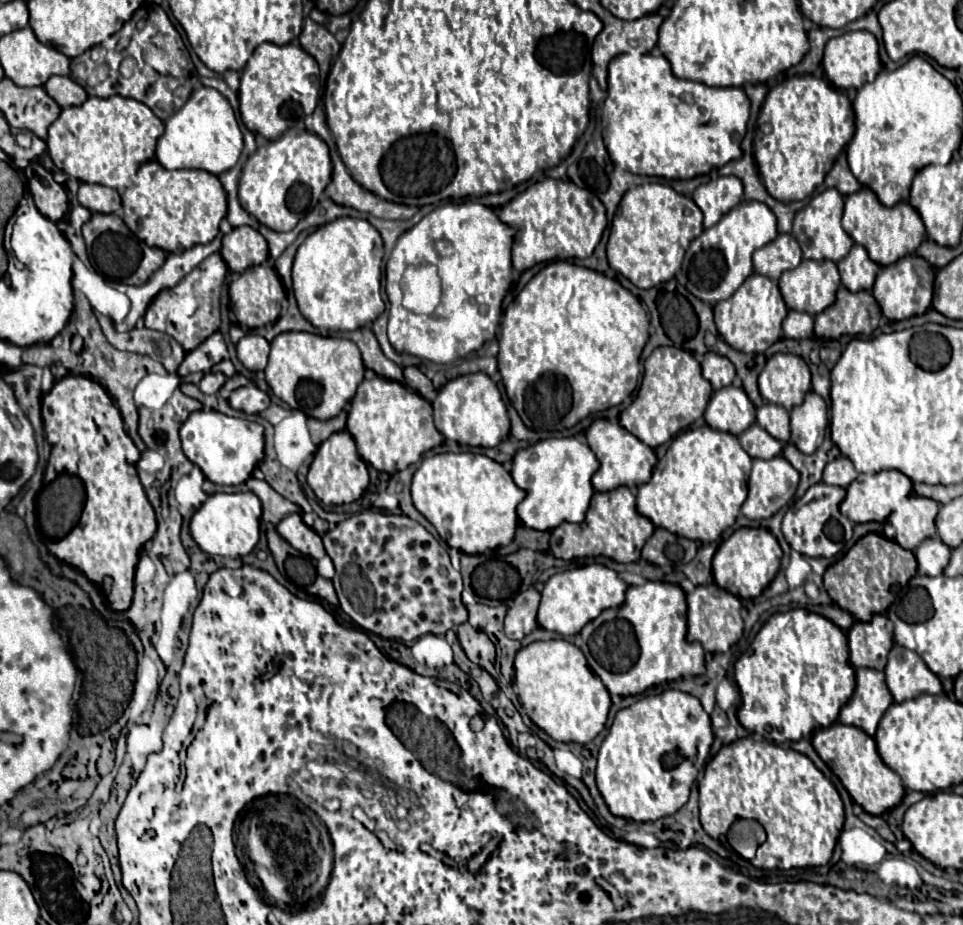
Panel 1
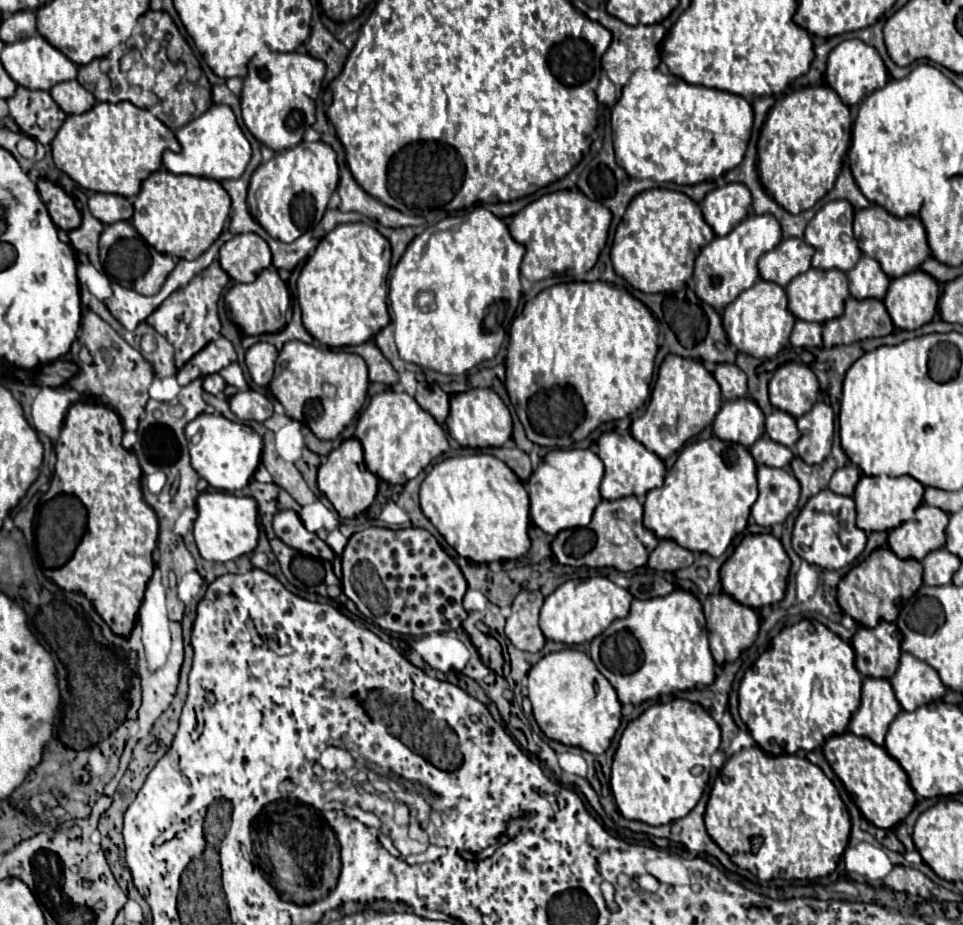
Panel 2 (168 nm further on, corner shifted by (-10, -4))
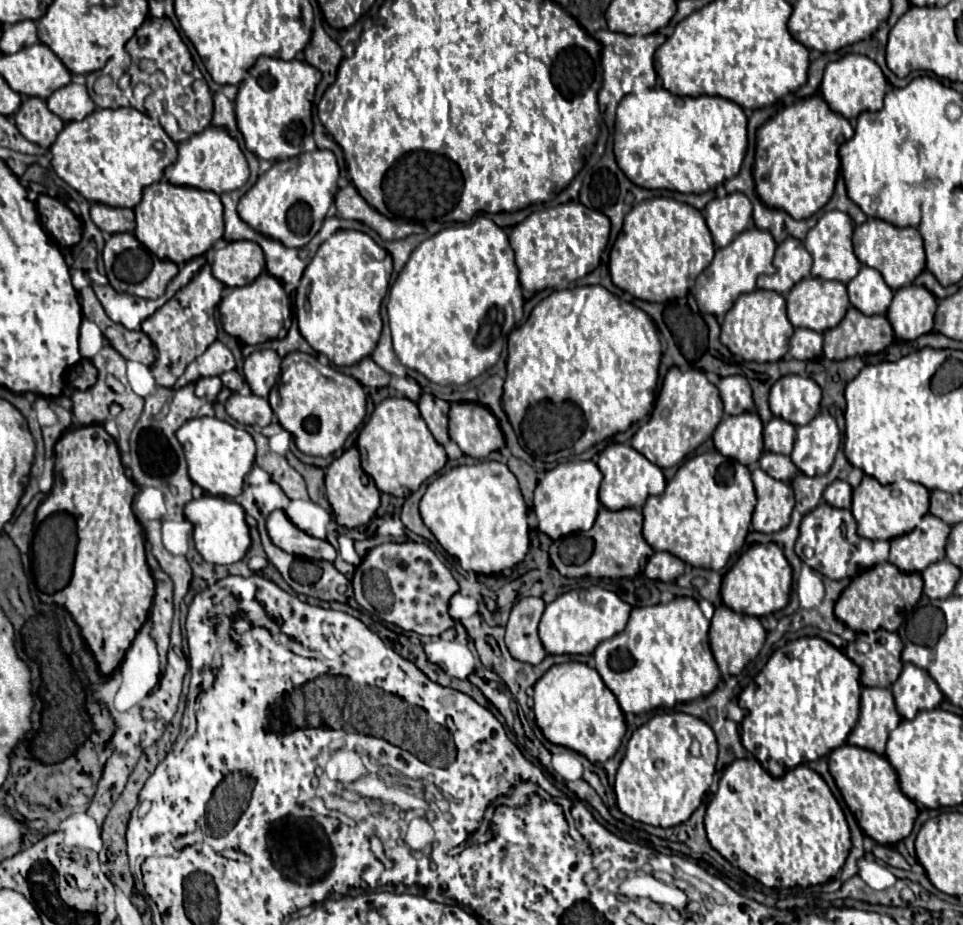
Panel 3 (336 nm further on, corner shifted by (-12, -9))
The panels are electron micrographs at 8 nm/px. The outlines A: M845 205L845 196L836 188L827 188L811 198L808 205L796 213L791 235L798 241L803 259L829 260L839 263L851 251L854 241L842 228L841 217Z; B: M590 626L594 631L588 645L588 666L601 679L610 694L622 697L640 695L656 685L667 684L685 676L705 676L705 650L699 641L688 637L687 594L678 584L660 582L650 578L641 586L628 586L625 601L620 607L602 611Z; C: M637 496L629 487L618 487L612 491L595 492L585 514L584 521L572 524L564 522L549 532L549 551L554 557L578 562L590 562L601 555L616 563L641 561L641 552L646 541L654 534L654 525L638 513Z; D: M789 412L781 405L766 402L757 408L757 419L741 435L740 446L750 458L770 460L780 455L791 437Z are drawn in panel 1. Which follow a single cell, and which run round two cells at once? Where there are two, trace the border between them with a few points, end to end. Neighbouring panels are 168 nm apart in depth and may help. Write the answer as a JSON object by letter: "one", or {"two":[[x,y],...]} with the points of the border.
{"A":"one","B":"one","C":"one","D":{"two":[[755,422],[770,435],[784,444]]}}

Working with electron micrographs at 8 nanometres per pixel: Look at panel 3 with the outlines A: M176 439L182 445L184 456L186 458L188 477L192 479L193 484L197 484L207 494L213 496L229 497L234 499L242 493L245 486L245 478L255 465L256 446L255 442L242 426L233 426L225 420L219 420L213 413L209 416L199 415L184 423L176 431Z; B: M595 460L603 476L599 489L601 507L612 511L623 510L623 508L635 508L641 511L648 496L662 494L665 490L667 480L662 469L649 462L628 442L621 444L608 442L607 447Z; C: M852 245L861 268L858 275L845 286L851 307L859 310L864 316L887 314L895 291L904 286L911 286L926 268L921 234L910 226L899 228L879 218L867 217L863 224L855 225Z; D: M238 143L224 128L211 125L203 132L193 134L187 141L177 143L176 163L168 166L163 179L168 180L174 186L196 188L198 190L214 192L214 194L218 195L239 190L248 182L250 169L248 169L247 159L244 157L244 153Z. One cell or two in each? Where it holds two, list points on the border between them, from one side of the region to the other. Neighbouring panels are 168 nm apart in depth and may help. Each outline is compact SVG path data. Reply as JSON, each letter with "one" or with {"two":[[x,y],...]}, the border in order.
{"A":"one","B":"one","C":{"two":[[861,265],[869,265],[875,269],[894,291]]},"D":"one"}

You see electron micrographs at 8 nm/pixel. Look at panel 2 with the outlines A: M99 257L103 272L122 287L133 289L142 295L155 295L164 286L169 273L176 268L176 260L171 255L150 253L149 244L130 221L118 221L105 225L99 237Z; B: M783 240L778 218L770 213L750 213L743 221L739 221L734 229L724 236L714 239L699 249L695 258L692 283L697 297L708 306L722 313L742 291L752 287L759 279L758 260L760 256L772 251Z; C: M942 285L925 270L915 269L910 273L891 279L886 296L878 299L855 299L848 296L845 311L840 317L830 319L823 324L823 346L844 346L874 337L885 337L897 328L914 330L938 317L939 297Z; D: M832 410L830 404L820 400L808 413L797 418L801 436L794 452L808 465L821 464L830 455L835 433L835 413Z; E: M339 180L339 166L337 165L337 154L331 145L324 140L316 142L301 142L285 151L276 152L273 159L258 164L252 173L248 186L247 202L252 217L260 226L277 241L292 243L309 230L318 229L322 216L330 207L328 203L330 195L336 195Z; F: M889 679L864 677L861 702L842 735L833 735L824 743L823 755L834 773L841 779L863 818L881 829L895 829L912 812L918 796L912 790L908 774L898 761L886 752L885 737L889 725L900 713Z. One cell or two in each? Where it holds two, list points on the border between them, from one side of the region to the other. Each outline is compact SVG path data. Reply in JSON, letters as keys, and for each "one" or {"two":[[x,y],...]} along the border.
{"A":"one","B":"one","C":{"two":[[883,300],[882,302],[895,328]]},"D":"one","E":"one","F":{"two":[[847,730],[849,729],[859,736],[866,736],[882,746]]}}

